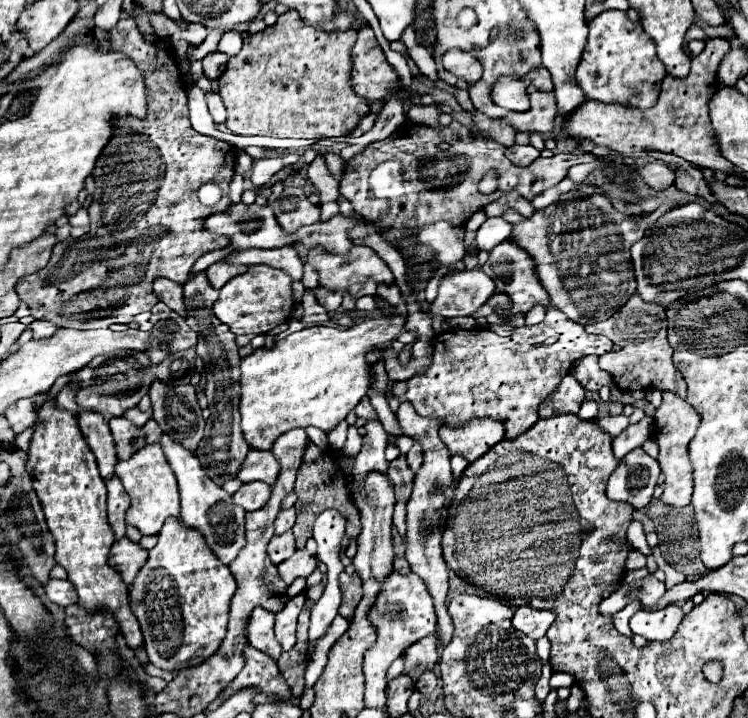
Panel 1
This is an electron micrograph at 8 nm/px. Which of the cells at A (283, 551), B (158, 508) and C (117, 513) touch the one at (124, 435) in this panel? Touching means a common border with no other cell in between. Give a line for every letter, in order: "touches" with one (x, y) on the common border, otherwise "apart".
A: apart
B: touches (133, 453)
C: apart

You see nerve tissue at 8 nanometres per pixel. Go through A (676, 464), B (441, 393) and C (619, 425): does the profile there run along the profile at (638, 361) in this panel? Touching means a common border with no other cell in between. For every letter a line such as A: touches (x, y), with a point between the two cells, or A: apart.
A: touches (674, 393)
B: touches (598, 334)
C: apart

